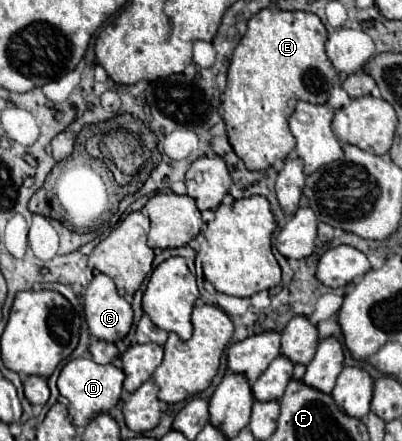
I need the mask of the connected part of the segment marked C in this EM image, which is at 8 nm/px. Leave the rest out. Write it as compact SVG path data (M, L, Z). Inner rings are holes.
M95 273L93 281L87 285L82 304L89 335L115 343L129 333L133 309L117 293L115 283L107 275Z

